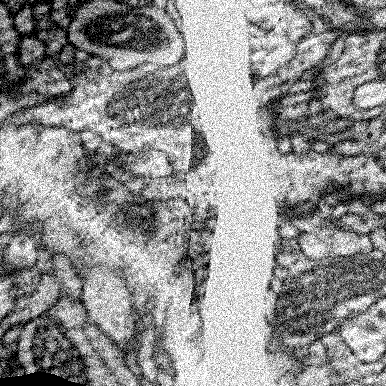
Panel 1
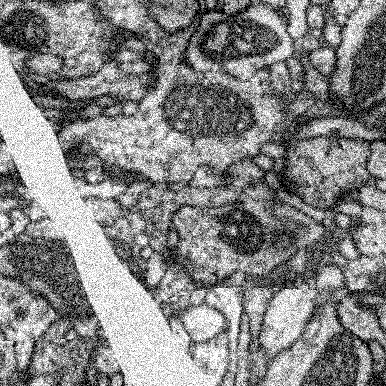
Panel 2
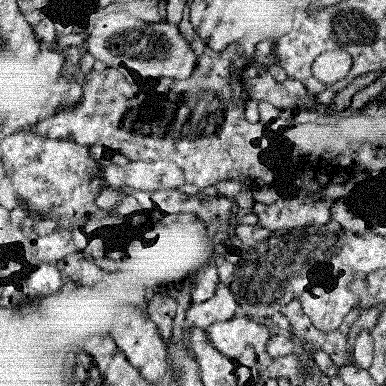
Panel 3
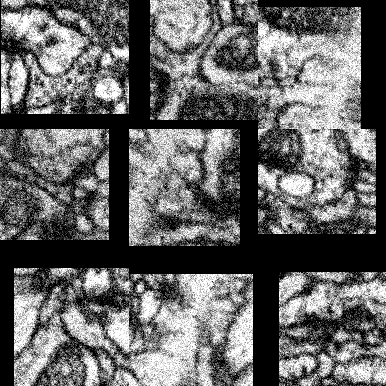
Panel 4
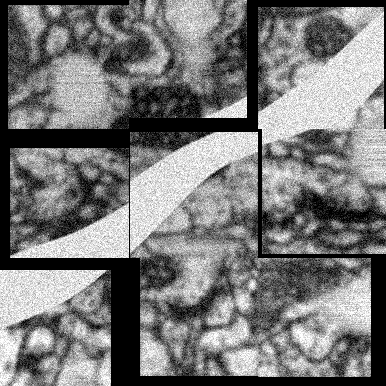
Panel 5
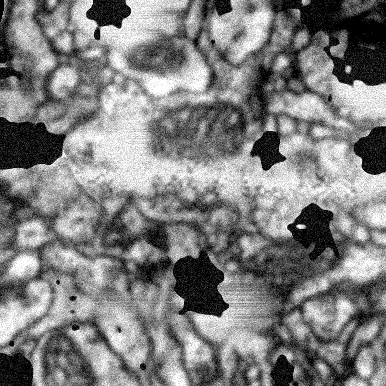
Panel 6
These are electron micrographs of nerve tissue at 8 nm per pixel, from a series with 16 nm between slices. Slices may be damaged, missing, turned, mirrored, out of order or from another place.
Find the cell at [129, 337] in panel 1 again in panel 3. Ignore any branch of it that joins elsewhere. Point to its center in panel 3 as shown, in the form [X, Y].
[135, 336]

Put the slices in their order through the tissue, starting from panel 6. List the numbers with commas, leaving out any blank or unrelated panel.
6, 3, 5, 1, 4, 2

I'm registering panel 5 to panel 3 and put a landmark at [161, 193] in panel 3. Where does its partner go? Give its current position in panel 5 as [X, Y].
[169, 237]

